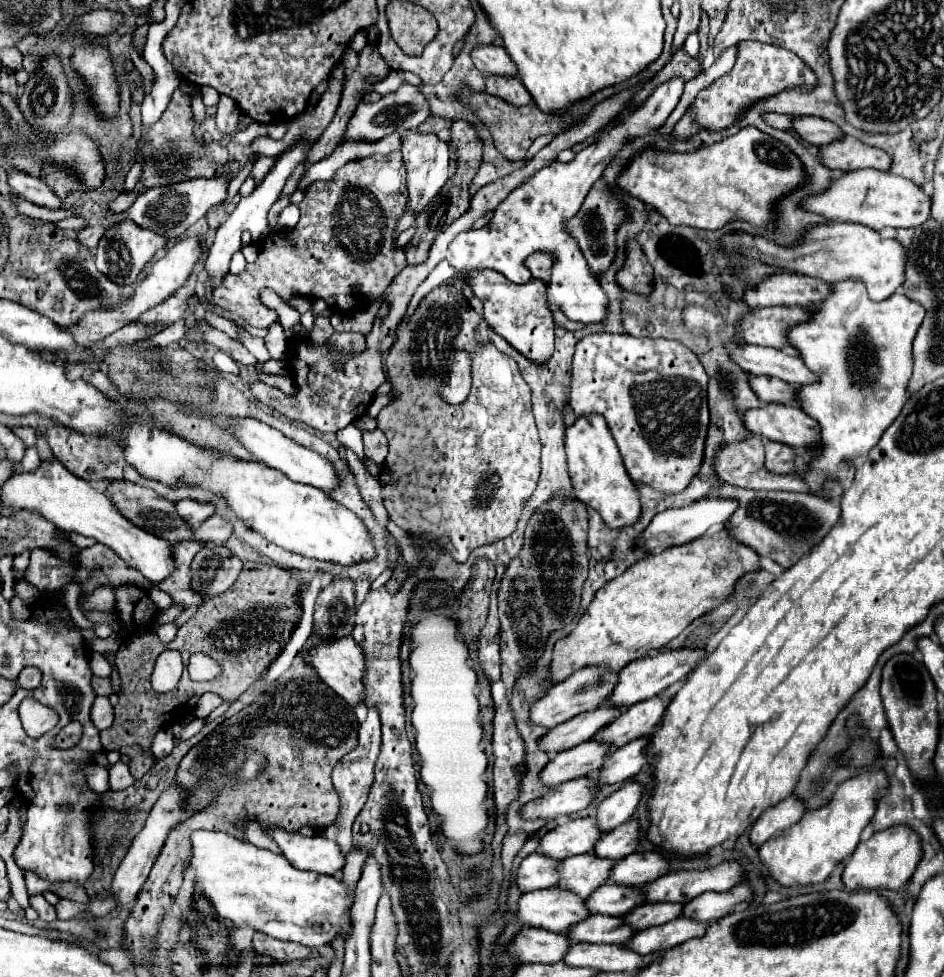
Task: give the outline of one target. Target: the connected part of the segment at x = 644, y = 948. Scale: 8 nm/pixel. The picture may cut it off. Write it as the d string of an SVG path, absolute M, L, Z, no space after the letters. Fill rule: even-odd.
M675 918L663 926L637 932L627 946L639 954L663 952L671 946L679 946L679 942L687 942L687 938L701 938L705 930L707 924L703 922L691 922L691 918Z

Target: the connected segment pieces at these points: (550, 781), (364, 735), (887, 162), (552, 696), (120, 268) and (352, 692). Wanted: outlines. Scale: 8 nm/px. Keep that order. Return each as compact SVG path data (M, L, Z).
M589 740L575 748L557 752L557 756L543 768L541 780L547 786L555 786L567 780L599 774L599 766L603 766L603 758L607 758L611 750L611 746L603 746L597 740Z
M369 702L367 706L369 706L369 714L367 714L367 720L359 728L359 746L351 754L343 756L343 760L333 768L333 786L339 792L341 810L337 814L335 824L331 824L331 826L327 826L323 830L323 836L335 840L341 846L343 854L349 854L349 850L353 846L351 844L351 824L353 824L355 816L361 812L363 804L367 802L369 788L371 788L371 782L373 782L373 768L375 768L377 756L379 756L379 750L381 750L381 720L379 720L379 712L373 706L373 702Z
M851 136L821 146L821 160L831 170L875 168L887 172L891 168L891 156L887 152L881 148L871 148Z
M587 666L573 672L567 680L549 688L549 692L531 706L531 722L545 728L555 728L557 724L563 724L581 712L599 708L603 704L603 698L607 698L607 694L615 690L617 676L619 672L613 672L609 666Z
M125 220L115 228L109 228L105 238L99 242L97 248L97 270L111 278L113 282L119 282L119 286L133 286L139 272L145 268L145 264L165 248L169 238L165 234L155 234L153 230L145 230L135 226L133 222Z
M345 636L341 640L319 640L311 652L305 654L305 662L317 670L321 680L331 686L349 706L357 706L365 702L365 684L363 684L363 670L365 670L365 656L363 648L353 640L353 636Z

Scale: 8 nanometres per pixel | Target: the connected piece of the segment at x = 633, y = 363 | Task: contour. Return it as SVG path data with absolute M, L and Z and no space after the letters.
M591 334L583 338L573 356L571 370L571 398L569 404L577 418L587 414L601 414L621 450L625 468L635 482L643 482L661 494L679 494L699 474L709 406L707 406L707 372L699 358L675 340L663 338L635 338L629 334Z

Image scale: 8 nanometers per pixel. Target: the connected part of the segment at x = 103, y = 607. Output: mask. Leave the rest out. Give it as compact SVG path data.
M99 586L93 594L79 600L79 606L85 610L99 610L99 612L113 612L115 610L115 596L111 586Z

